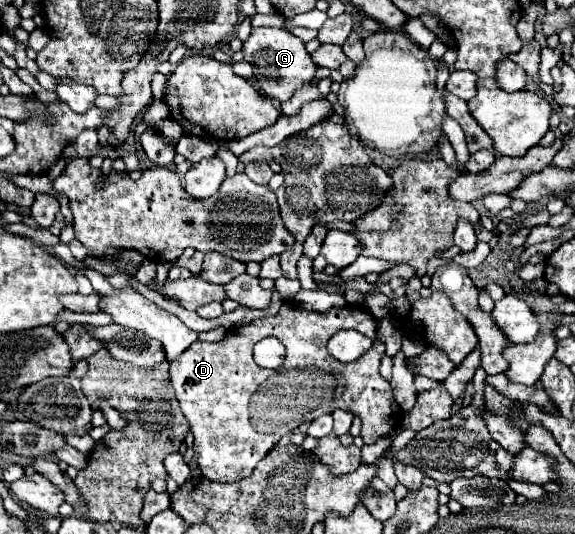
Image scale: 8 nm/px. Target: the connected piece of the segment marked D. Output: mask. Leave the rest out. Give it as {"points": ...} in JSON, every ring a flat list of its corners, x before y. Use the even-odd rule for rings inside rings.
{"points":[[285,301,275,317,263,317,249,325,231,329,219,343,195,341,187,351,171,361,171,383,177,393,179,405,193,429,193,451,197,455,197,467,203,477,217,483,235,483,253,473,257,463,277,445,277,441,299,427,305,421,315,421,323,413,335,409,351,411,361,417,365,445,375,443,387,435,399,419,401,408,394,400,390,383,379,375,385,345,377,340,377,320,365,307,333,307,327,313,315,313,301,309,297,303],[341,329,357,329,373,339,372,347,353,363,341,363,327,353,327,335,335,335],[265,337,277,337,287,349,285,363,279,369,263,369,253,361,253,345]]}

